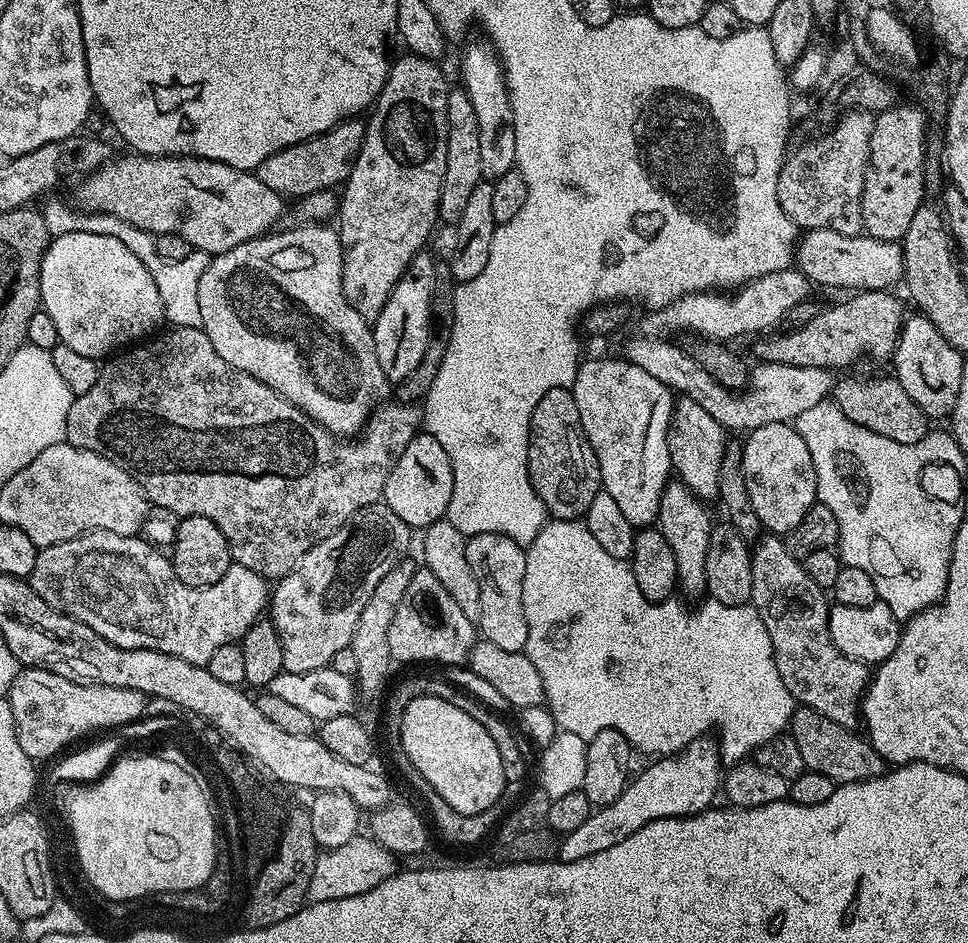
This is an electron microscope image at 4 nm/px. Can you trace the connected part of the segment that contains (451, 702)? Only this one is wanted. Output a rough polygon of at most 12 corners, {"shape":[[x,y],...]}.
{"shape":[[443,696],[406,706],[399,747],[458,814],[506,787],[486,726]]}

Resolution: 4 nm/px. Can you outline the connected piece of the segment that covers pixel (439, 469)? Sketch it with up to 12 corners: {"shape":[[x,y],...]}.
{"shape":[[421,431],[386,478],[382,502],[409,528],[447,517],[454,470]]}

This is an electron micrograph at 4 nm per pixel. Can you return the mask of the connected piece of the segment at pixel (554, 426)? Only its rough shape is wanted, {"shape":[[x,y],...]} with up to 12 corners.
{"shape":[[569,389],[534,406],[528,473],[547,515],[583,518],[602,491]]}

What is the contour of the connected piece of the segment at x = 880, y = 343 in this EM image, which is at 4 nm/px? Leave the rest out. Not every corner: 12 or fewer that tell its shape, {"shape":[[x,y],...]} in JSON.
{"shape":[[857,291],[793,332],[764,334],[756,360],[848,368],[896,351],[906,311]]}

